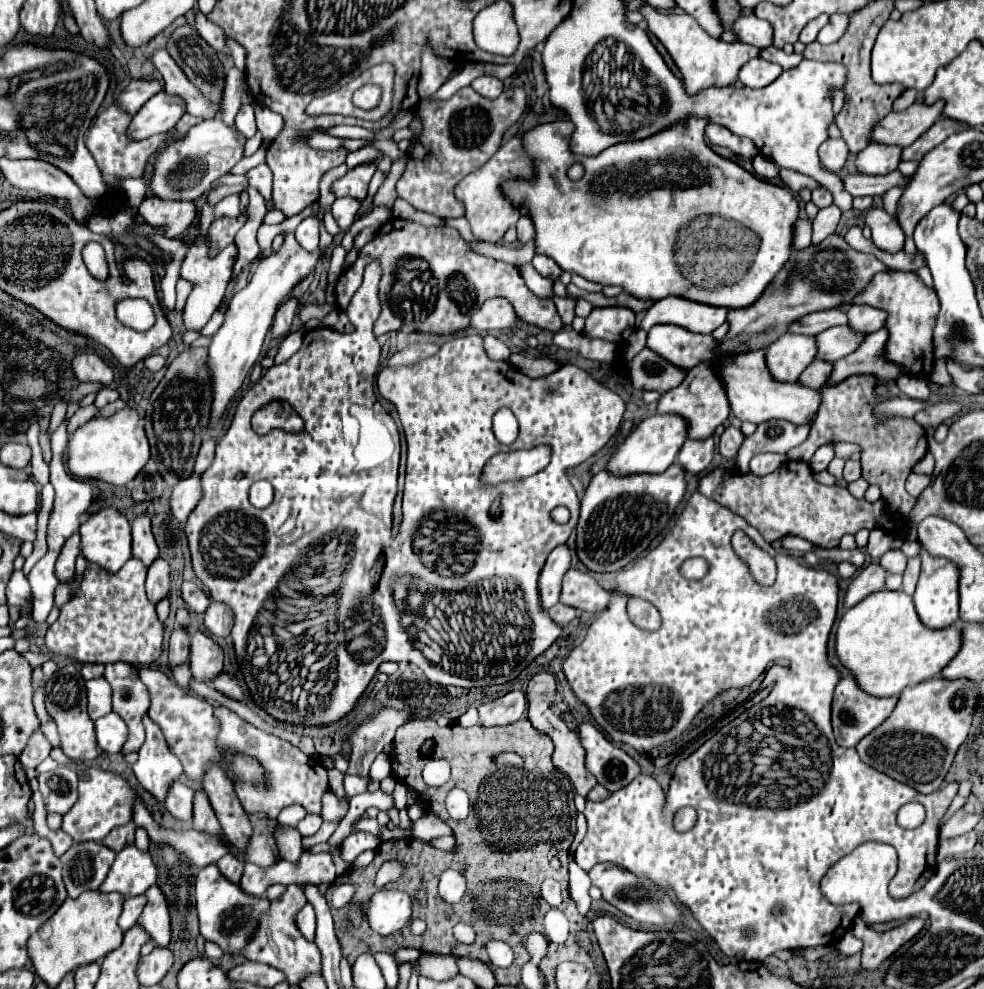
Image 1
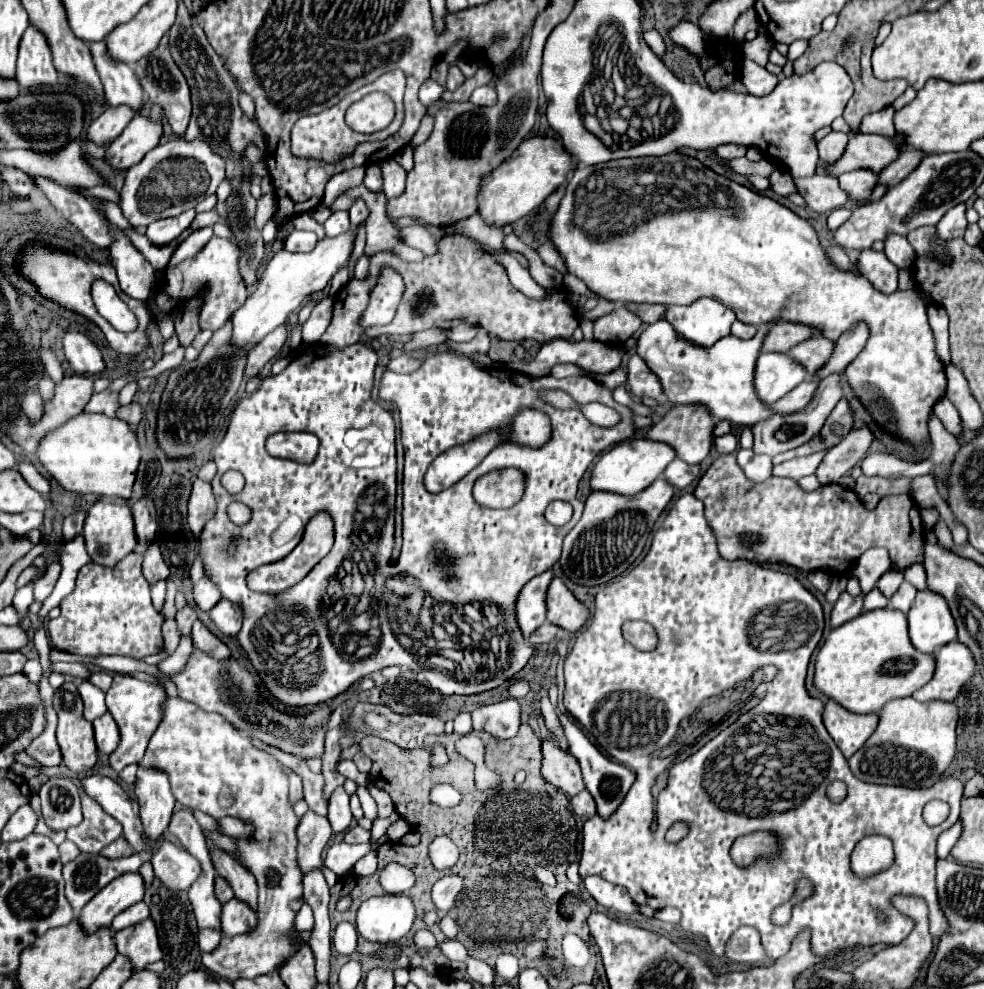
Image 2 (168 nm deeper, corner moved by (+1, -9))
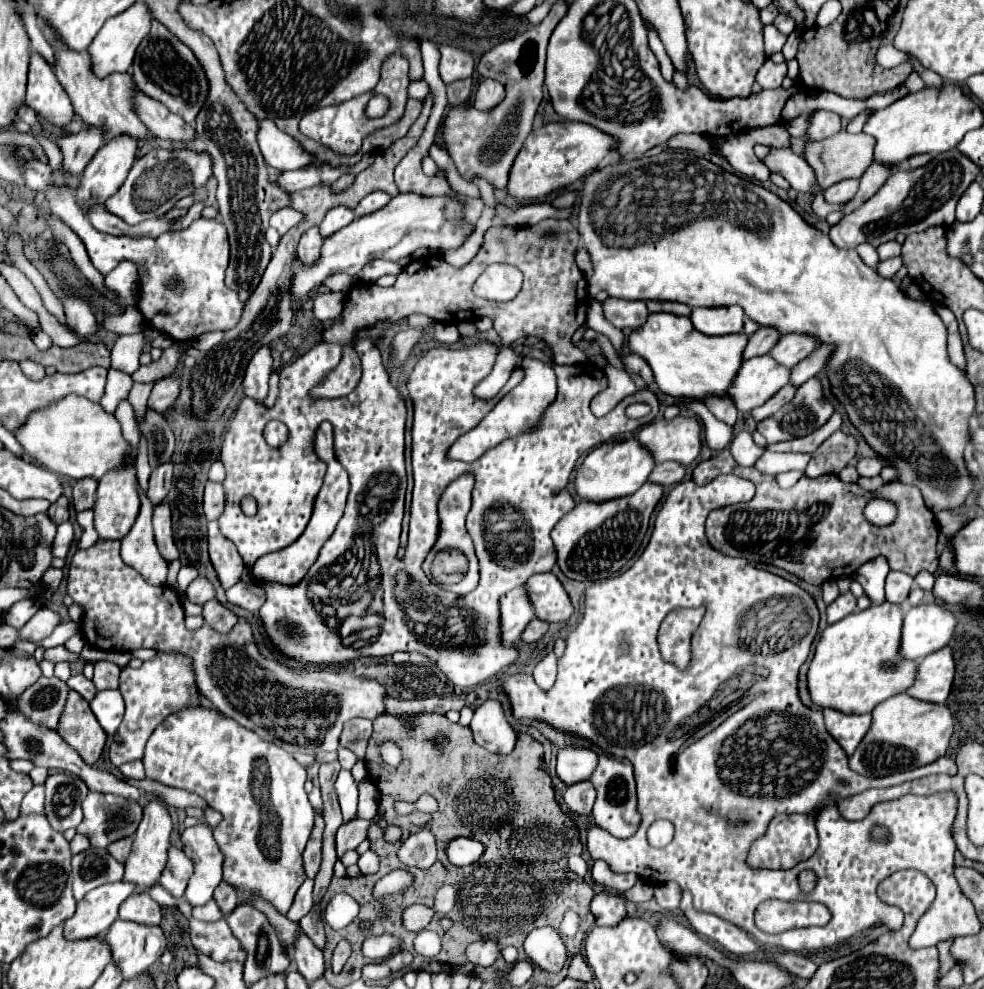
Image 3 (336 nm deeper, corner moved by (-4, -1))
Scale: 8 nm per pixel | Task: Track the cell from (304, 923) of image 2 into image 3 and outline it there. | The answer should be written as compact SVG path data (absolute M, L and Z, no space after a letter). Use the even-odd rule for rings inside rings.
M305 878L305 882L299 886L295 894L295 900L291 910L287 912L287 918L293 922L299 922L311 910L311 906L313 906L313 880Z

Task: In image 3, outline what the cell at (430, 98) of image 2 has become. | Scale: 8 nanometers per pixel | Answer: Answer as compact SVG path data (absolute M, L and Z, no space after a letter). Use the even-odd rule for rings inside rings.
M415 80L407 88L407 96L413 98L413 100L425 100L427 94L429 94L429 86L427 86L425 80Z

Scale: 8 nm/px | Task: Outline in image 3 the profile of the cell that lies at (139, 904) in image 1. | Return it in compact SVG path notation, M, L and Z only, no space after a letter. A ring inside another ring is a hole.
M141 892L141 896L129 896L121 904L119 918L147 926L159 926L163 916L161 916L161 906L155 900L151 900L147 892Z

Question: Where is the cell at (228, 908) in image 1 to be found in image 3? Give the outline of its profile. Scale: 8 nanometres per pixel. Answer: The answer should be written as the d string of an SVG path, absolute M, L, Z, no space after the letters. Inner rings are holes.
M191 826L181 834L183 852L195 864L195 872L189 878L185 898L191 906L201 906L213 898L213 890L221 882L223 852L213 840L209 826Z

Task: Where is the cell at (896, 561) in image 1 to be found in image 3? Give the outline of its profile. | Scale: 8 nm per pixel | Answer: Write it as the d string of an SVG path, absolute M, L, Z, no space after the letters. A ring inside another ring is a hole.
M889 572L887 574L887 584L885 584L887 602L891 602L891 604L905 602L911 588L913 588L913 578L911 576L905 576L903 572Z

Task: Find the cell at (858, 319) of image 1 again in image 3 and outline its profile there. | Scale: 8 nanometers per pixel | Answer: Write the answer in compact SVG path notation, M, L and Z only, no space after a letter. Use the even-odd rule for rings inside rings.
M819 346L815 352L811 352L807 358L803 358L799 364L795 364L791 368L791 376L789 376L789 384L791 386L801 386L805 380L813 378L817 372L823 370L825 360L829 358L829 352L833 352L833 348L829 346Z

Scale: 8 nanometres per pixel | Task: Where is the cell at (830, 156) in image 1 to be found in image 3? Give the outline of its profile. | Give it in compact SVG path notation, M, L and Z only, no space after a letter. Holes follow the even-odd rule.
M815 110L809 116L807 138L809 140L823 140L825 136L833 136L841 130L841 118L829 110Z

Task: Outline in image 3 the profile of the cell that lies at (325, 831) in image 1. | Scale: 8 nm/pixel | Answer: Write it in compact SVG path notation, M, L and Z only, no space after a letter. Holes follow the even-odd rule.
M349 770L339 772L335 788L337 788L337 794L339 794L343 822L349 822L349 820L355 818L355 812L357 812L357 784L355 784Z

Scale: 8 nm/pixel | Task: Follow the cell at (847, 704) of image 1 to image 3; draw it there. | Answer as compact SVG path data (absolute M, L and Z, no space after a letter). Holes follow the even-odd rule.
M831 708L823 710L827 732L851 756L871 726L871 714L843 714Z

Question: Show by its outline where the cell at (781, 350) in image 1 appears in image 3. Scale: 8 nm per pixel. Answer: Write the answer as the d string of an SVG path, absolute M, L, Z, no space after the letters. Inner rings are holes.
M769 354L745 360L727 388L725 396L741 412L751 412L753 408L765 404L781 386L789 382L789 370L781 368Z

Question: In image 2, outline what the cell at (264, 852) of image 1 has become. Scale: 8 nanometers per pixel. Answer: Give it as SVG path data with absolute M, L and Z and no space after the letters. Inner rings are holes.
M194 812L194 816L196 816L196 820L200 822L200 826L202 826L204 830L208 830L208 832L218 832L218 834L222 834L222 830L218 828L218 820L210 818L210 816L208 816L208 814L204 814L204 812Z

